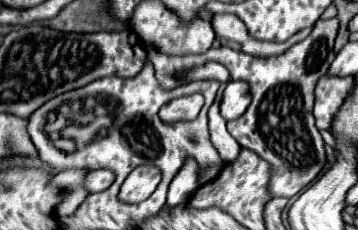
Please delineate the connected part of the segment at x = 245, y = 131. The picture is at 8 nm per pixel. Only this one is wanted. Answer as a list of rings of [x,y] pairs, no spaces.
[[[337,18],[319,20],[303,42],[291,46],[287,52],[279,56],[257,58],[241,50],[221,46],[217,50],[211,48],[205,54],[197,56],[165,56],[151,52],[151,60],[155,66],[159,86],[165,90],[173,90],[187,84],[187,72],[191,72],[195,66],[205,66],[207,62],[219,62],[229,70],[231,80],[247,82],[251,90],[251,104],[247,112],[241,118],[229,122],[227,128],[243,148],[253,150],[265,162],[269,162],[271,196],[291,198],[299,194],[323,170],[327,162],[323,138],[315,126],[313,104],[315,104],[315,86],[319,78],[325,76],[335,58],[333,42],[337,28],[339,28]]]

